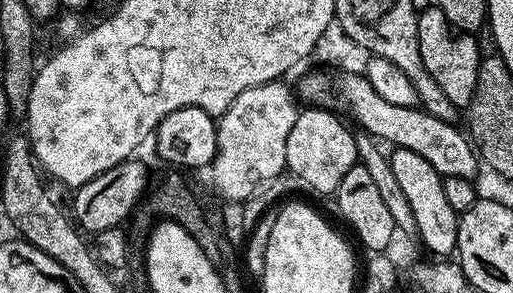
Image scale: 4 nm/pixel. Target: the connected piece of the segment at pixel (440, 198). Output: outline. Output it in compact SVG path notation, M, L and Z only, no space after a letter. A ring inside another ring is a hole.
M395 148L388 155L388 160L390 169L394 169L394 178L398 180L398 185L402 188L411 211L414 212L414 225L418 239L424 242L426 250L436 254L433 256L451 256L456 249L460 220L458 212L450 209L450 204L446 201L446 193L442 190L444 176L437 173L434 165L430 165L430 161L418 157L418 153L413 153L411 149Z

